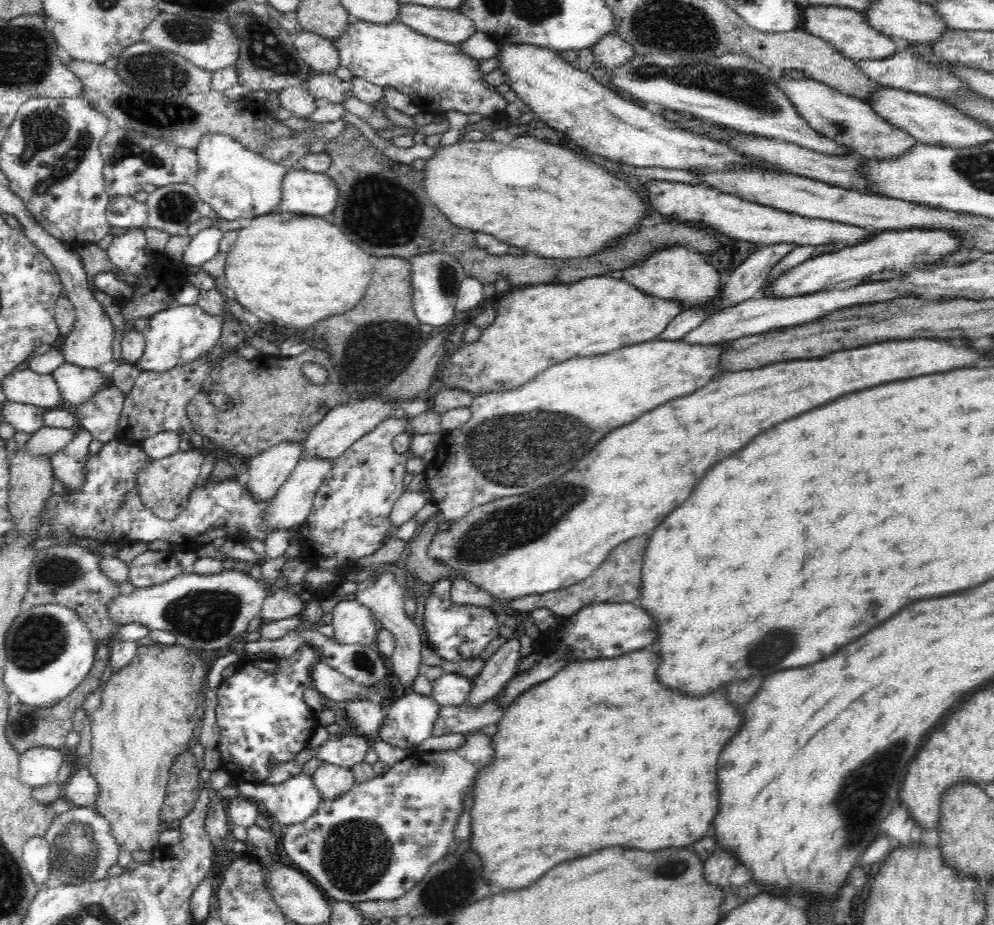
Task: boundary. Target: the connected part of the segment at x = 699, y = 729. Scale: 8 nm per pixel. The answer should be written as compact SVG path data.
M638 650L630 652L630 656L610 658L594 658L593 660L573 660L560 669L552 678L534 684L514 698L499 720L498 732L494 734L493 761L486 764L478 772L476 788L474 788L474 806L472 806L472 848L480 854L484 862L484 878L490 884L500 888L520 890L536 882L544 872L556 866L562 860L572 860L578 856L588 856L606 846L632 846L642 850L660 850L660 848L682 848L696 840L700 840L714 822L714 812L718 812L718 792L714 792L718 756L726 746L726 740L734 736L734 728L742 724L742 716L728 700L726 692L714 692L714 696L700 696L698 700L690 700L690 696L674 696L674 692L662 692L658 684L654 684L654 652Z

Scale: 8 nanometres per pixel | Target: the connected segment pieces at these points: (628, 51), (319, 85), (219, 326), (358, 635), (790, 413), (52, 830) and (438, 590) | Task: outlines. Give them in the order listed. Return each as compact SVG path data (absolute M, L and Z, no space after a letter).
M612 32L602 36L590 50L595 62L605 68L614 68L614 66L622 64L624 60L628 60L630 56L636 55L634 49L624 42L622 37Z
M310 72L310 76L304 80L304 85L310 95L315 99L326 98L330 102L336 104L346 100L352 95L350 83L348 81L338 79L332 73Z
M198 303L180 304L154 313L149 317L142 332L145 338L145 350L137 364L138 368L144 372L164 374L174 370L176 366L186 366L204 358L204 355L208 356L220 342L226 321L224 314L218 316L206 314Z
M342 598L331 613L334 640L338 644L374 644L378 626L367 606L355 598Z
M890 340L890 342L884 342L884 344L870 344L870 346L862 346L862 348L854 348L854 350L834 352L834 354L830 354L826 358L818 358L818 360L792 360L792 362L782 362L782 364L770 364L770 366L758 368L758 370L742 370L742 372L736 372L736 374L724 374L722 378L714 379L714 382L706 384L704 388L696 390L694 394L678 398L678 400L670 400L668 404L662 404L662 406L654 408L652 412L640 416L632 424L612 430L606 438L602 438L594 446L594 450L590 454L586 454L580 460L580 464L576 464L570 472L560 476L552 486L548 484L548 486L544 485L537 488L538 492L534 490L534 492L520 494L520 496L507 496L506 498L490 500L486 504L470 509L470 512L458 518L458 522L454 522L450 526L450 532L438 532L434 536L428 550L426 550L426 555L430 558L444 560L444 564L450 566L452 570L456 570L462 578L466 578L468 582L474 582L478 588L487 590L492 596L496 596L502 602L510 602L510 600L518 599L520 596L526 596L526 594L544 594L545 592L566 588L590 576L590 573L594 572L594 569L598 568L605 561L610 551L614 550L622 542L634 538L636 534L640 536L640 534L646 534L646 532L654 530L666 518L664 514L670 514L674 508L678 508L678 504L682 504L682 500L686 500L686 496L690 496L692 488L696 486L698 480L702 480L702 476L706 474L706 470L710 466L714 466L720 460L724 460L726 456L738 454L740 448L744 448L752 438L756 438L760 432L772 428L774 424L784 422L788 418L794 418L794 416L798 416L802 412L808 412L812 408L824 406L824 404L836 400L838 396L848 394L848 392L872 388L872 386L878 386L882 382L914 378L914 376L920 376L920 374L948 372L948 370L954 370L954 368L966 368L966 366L970 366L970 360L974 360L974 356L970 356L970 352L958 352L958 348L950 348L950 344L942 344L942 342L936 342L936 340Z
M71 807L67 812L58 814L45 836L47 844L50 846L50 861L52 862L52 877L54 882L63 883L64 885L72 883L80 885L83 883L101 880L109 875L108 869L117 864L120 853L120 847L110 829L110 824L98 815L94 807Z
M448 576L438 578L430 584L423 620L428 633L427 643L438 656L448 659L448 662L476 659L484 652L486 645L499 636L497 614L484 606L454 604L451 601L451 588L452 580Z

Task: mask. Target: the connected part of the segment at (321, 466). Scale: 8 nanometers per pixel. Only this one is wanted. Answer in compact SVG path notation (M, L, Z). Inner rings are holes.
M314 456L314 458L310 459L300 458L288 480L282 484L282 488L278 489L278 492L271 499L269 507L263 514L265 522L273 526L275 530L280 531L288 530L294 524L302 524L302 521L305 521L310 514L318 488L321 488L322 484L324 484L324 480L330 474L333 464L333 460L319 458L319 456Z

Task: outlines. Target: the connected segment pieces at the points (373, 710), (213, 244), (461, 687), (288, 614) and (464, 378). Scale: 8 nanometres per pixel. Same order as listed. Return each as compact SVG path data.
M360 699L348 701L342 704L342 708L347 723L359 730L365 738L374 736L377 740L379 739L386 712L384 704Z
M212 226L202 229L190 239L180 262L186 268L188 266L202 266L219 252L222 237L223 232L218 227Z
M442 673L432 682L431 696L440 706L460 706L466 700L473 681L464 676Z
M274 584L272 594L263 602L262 621L276 622L304 614L306 605L298 595Z
M607 274L578 280L574 284L526 286L508 296L504 294L494 324L482 331L482 338L476 344L460 346L446 360L440 380L446 388L461 388L472 392L474 397L486 392L515 389L562 360L570 360L574 356L598 356L598 352L614 352L626 348L626 344L636 345L655 340L672 319L684 310L686 308L681 300L664 300L643 294L624 278L616 280Z

